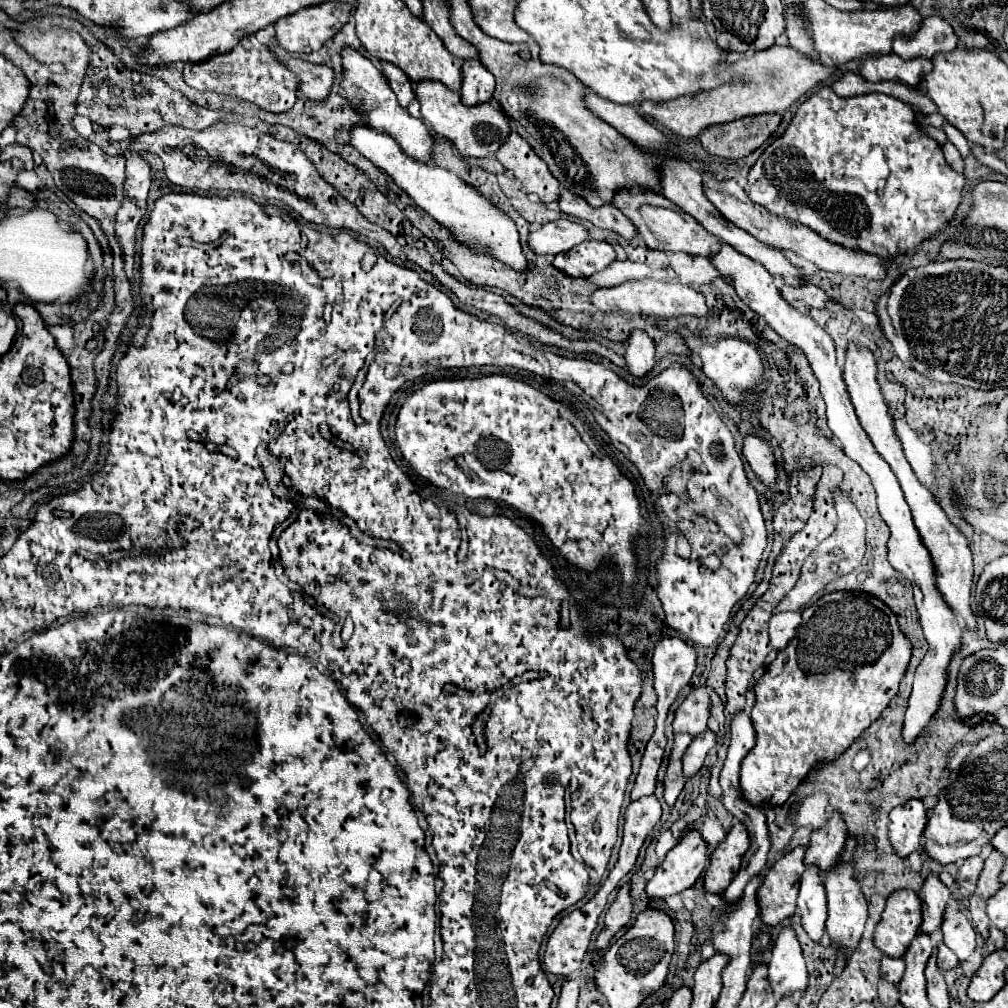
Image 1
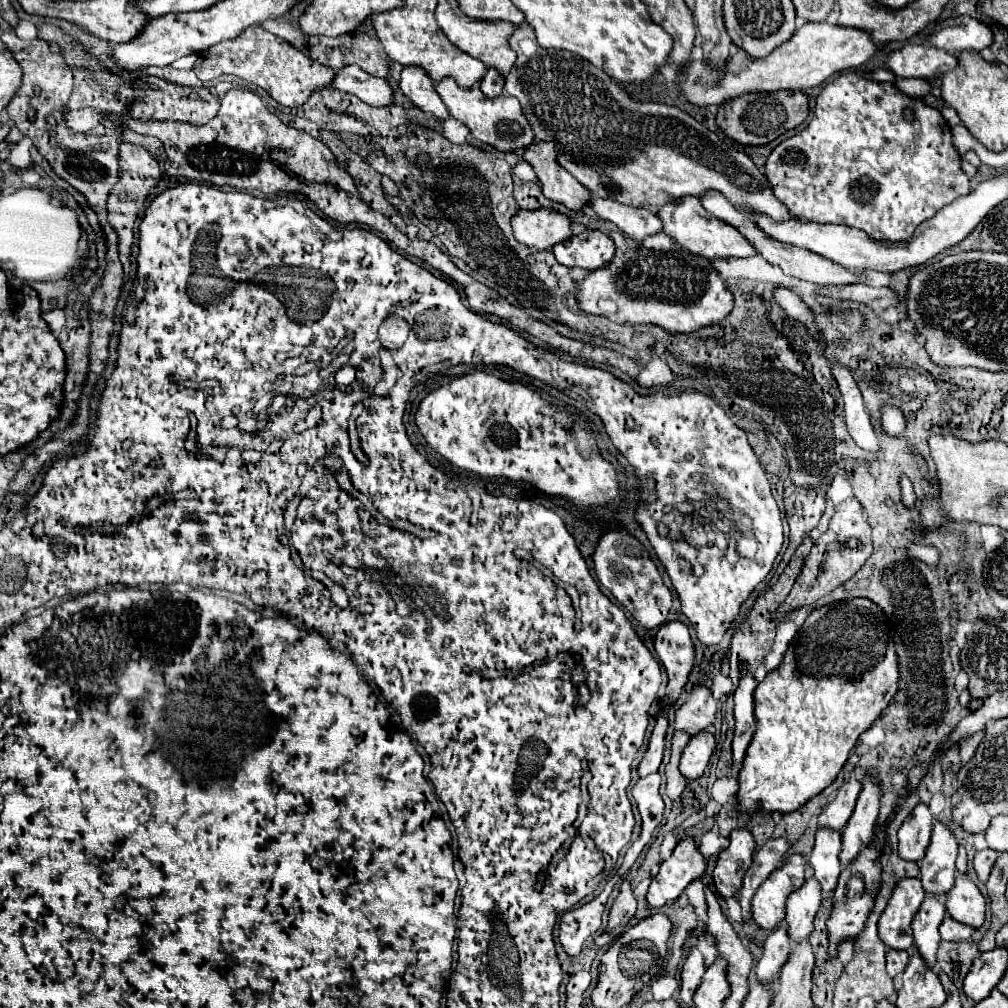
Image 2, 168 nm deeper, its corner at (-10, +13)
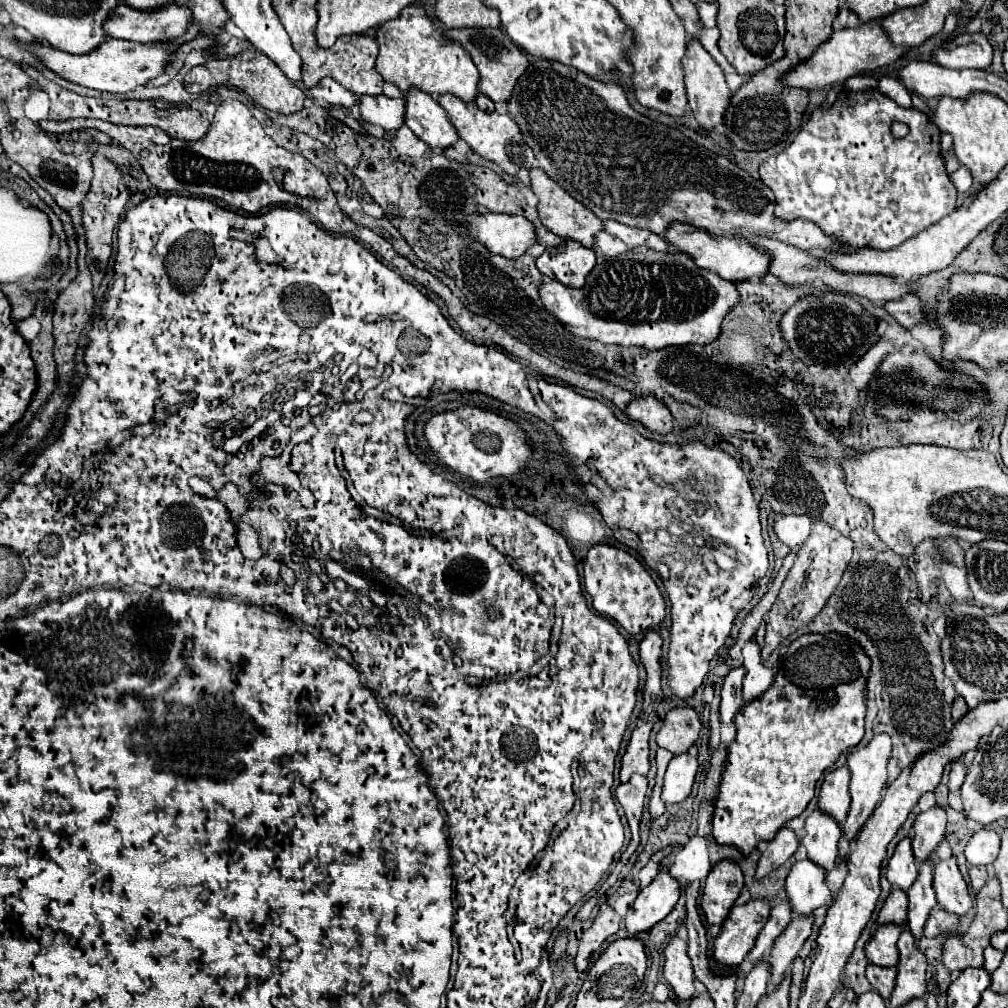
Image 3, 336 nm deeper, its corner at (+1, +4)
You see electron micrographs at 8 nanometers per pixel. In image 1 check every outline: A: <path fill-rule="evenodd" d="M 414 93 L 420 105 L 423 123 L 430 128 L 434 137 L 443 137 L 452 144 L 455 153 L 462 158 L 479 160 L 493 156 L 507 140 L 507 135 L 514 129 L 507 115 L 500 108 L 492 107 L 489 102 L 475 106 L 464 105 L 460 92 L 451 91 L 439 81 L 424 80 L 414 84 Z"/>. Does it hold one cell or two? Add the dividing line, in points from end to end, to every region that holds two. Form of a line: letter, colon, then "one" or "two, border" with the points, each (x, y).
A: one

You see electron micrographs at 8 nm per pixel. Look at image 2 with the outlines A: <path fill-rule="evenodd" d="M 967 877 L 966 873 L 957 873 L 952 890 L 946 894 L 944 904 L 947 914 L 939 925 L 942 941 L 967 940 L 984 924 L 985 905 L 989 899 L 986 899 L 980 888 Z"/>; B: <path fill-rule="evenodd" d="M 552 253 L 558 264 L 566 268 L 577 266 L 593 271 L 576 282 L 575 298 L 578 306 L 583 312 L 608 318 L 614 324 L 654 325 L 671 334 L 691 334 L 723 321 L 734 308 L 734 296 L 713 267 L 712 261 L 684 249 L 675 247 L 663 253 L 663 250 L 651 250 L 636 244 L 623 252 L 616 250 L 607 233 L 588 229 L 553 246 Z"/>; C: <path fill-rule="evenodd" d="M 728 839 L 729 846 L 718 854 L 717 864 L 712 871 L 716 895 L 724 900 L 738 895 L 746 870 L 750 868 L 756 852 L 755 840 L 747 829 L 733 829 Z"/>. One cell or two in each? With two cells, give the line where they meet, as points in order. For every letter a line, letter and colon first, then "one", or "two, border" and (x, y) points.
A: two, border (947, 914), (958, 921), (971, 925), (975, 929)
B: two, border (617, 250), (604, 266), (592, 270)
C: one

